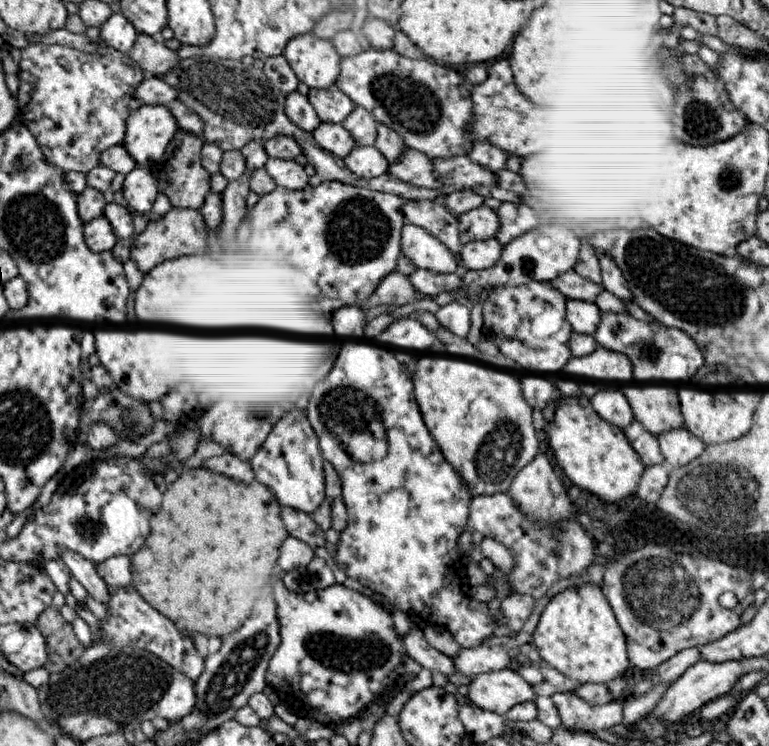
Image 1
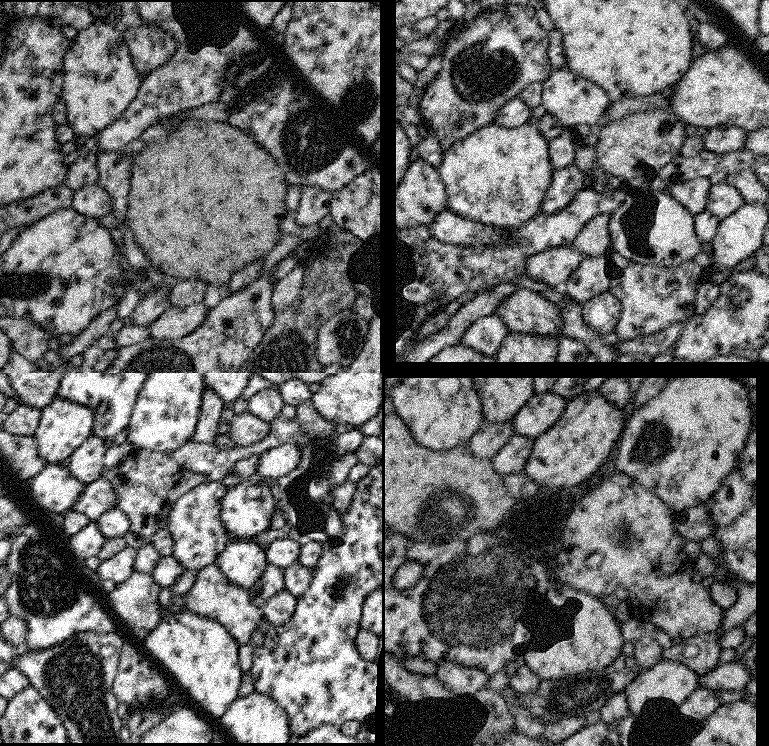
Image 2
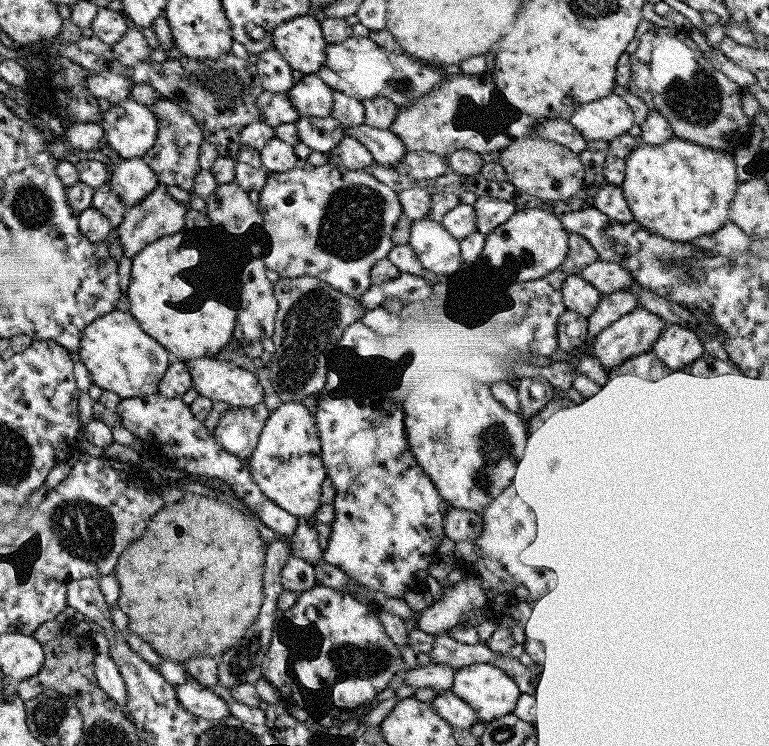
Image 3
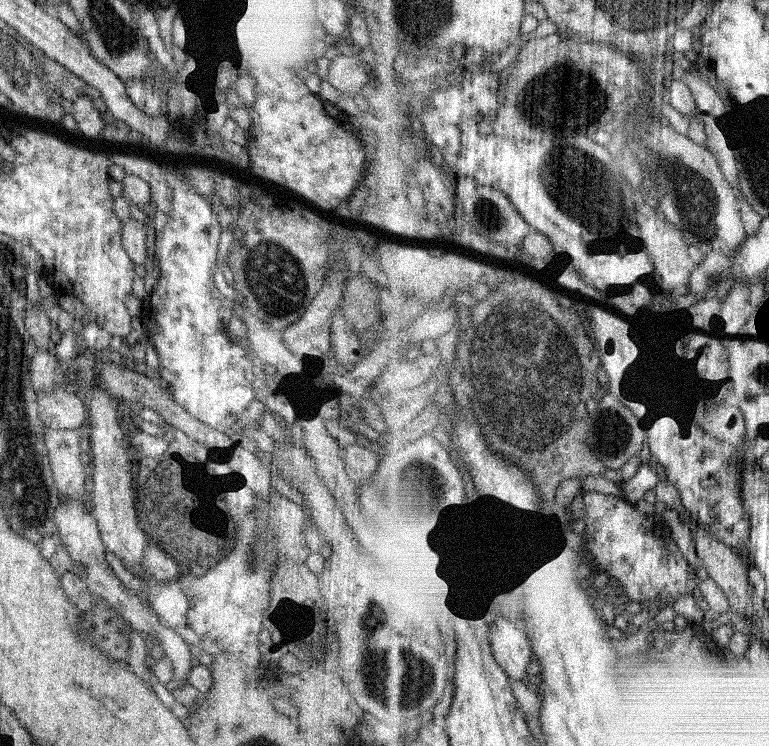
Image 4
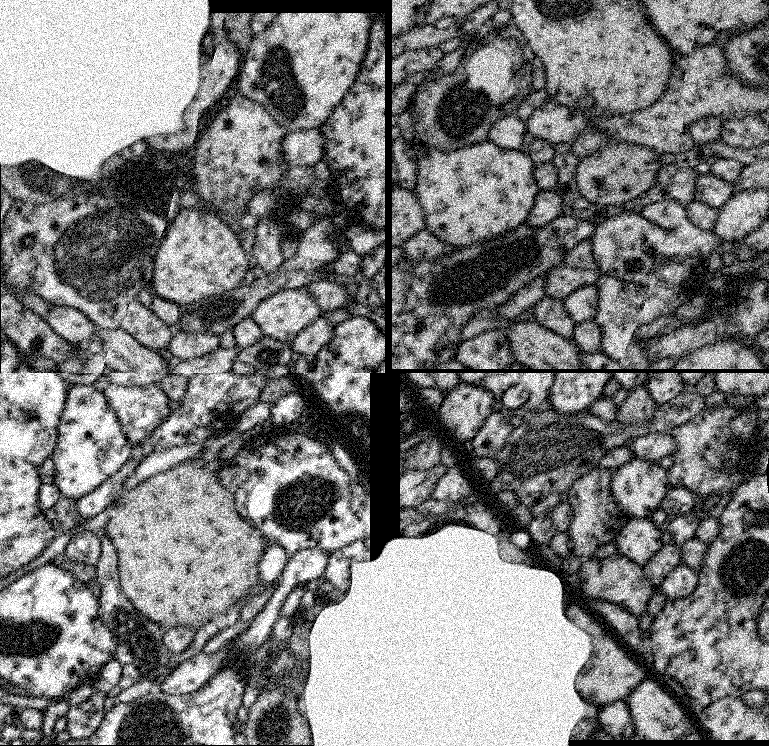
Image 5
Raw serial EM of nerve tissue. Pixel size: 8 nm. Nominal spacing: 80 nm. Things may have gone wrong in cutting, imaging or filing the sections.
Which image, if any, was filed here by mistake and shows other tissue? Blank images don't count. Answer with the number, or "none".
4

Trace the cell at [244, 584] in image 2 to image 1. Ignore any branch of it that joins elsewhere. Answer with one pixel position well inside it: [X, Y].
[140, 187]

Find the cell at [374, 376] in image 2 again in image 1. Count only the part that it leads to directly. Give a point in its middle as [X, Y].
[25, 6]

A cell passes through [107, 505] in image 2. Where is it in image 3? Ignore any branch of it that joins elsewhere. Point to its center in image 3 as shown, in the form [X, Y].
[274, 109]

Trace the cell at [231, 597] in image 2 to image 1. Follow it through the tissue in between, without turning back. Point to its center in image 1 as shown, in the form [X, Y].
[180, 232]

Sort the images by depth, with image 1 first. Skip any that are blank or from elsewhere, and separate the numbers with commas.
1, 5, 3, 2

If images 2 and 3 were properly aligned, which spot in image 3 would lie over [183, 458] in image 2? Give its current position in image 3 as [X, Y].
[185, 77]

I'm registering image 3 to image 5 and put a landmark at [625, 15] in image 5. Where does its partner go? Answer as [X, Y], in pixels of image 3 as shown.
[543, 13]

